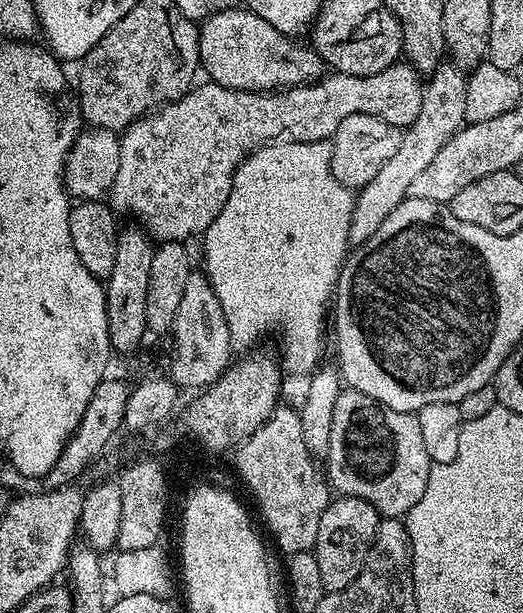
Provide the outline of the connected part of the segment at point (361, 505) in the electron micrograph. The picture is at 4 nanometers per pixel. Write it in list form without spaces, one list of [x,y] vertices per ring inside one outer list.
[[[337,495],[329,499],[322,514],[322,522],[318,522],[318,538],[314,549],[325,593],[346,590],[346,586],[350,586],[350,582],[358,578],[368,551],[372,548],[381,519],[378,509],[362,498]]]

